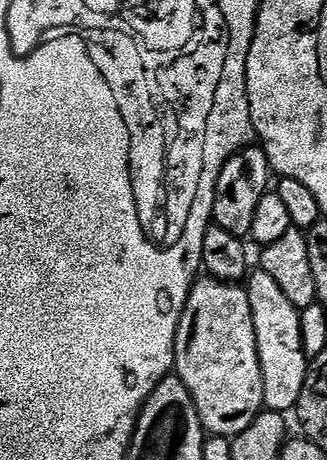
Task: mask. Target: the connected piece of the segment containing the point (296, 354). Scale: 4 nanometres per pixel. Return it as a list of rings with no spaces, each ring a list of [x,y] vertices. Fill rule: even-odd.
[[[262,269],[252,270],[245,280],[245,286],[249,305],[253,309],[253,325],[257,333],[259,360],[263,373],[263,406],[269,411],[294,412],[299,406],[299,398],[309,370],[309,358],[303,349],[300,308],[295,307],[293,301],[289,301],[289,297],[285,297],[285,293],[281,293],[277,281],[273,281],[273,277],[269,277],[269,273],[265,273]]]

